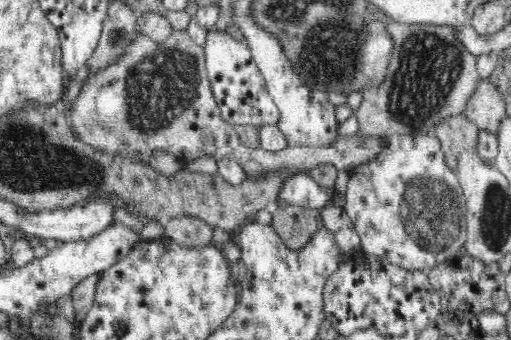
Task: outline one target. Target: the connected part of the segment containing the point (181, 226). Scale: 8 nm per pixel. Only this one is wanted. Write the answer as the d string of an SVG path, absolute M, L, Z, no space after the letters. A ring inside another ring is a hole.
M180 216L166 221L164 226L165 236L182 246L194 248L212 243L214 229L204 220Z

